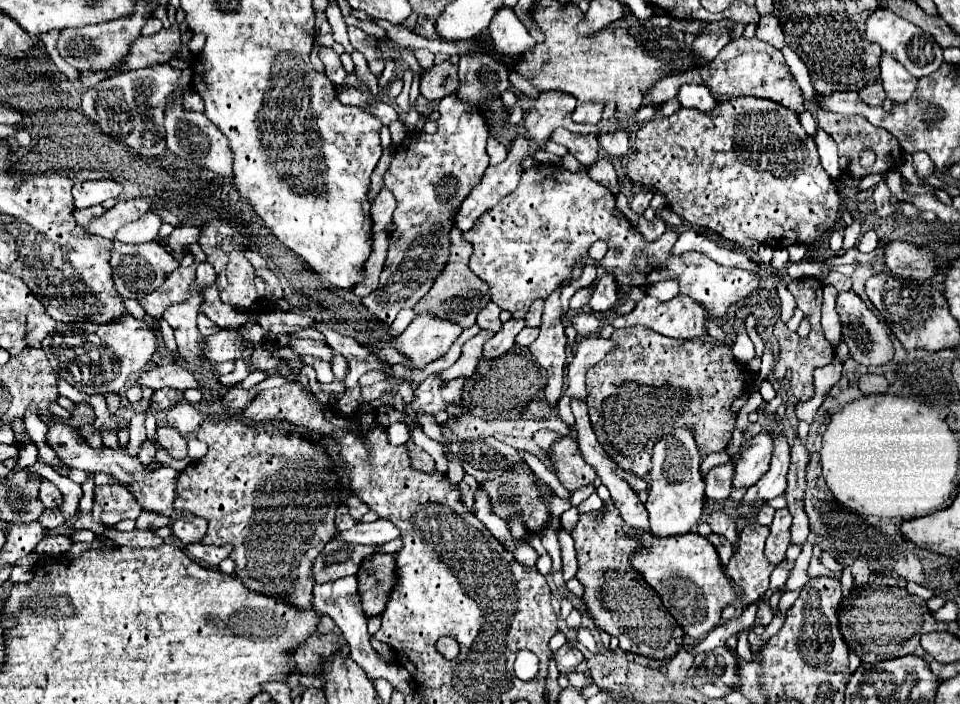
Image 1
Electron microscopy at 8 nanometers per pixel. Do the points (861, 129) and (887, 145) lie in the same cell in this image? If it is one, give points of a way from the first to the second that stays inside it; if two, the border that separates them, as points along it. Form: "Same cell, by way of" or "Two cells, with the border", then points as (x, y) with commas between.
Same cell, by way of (882, 146)

